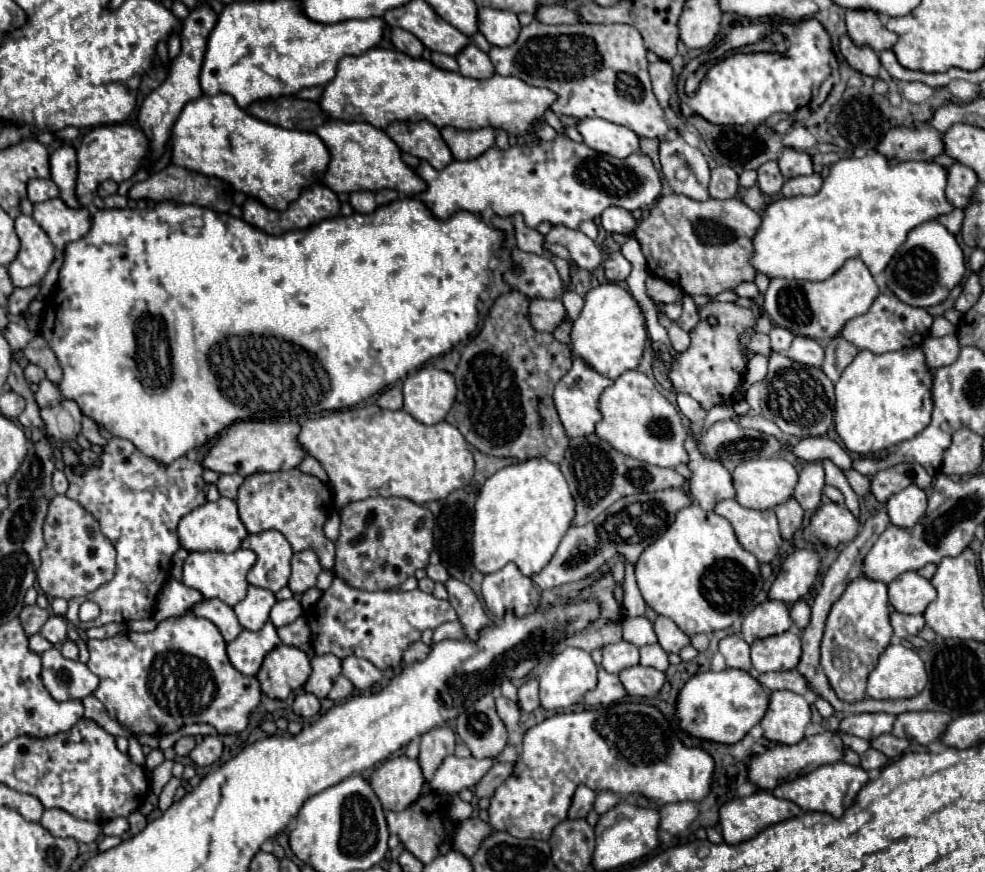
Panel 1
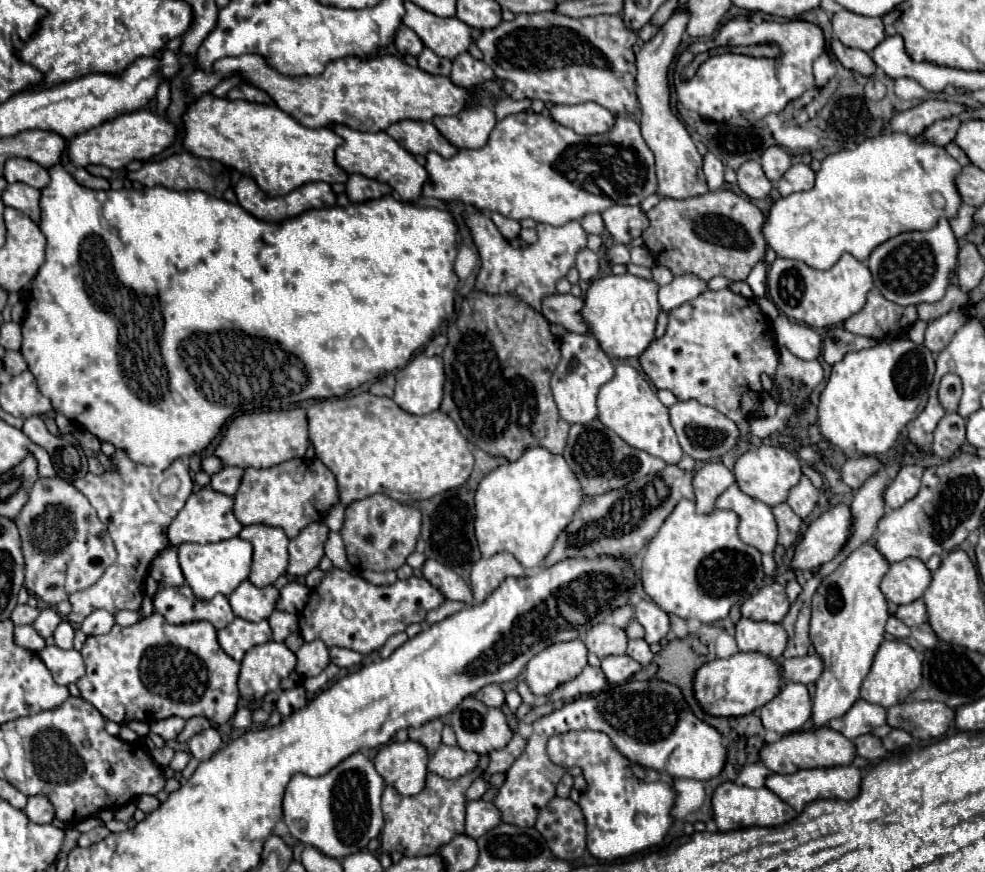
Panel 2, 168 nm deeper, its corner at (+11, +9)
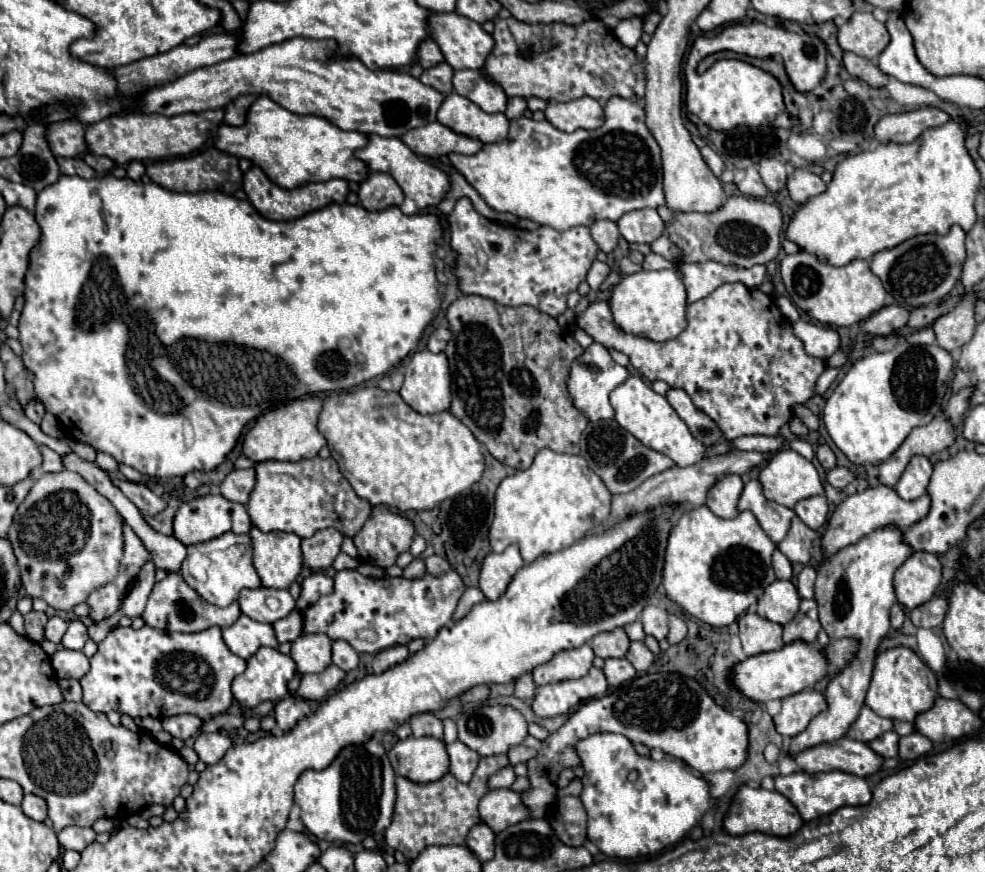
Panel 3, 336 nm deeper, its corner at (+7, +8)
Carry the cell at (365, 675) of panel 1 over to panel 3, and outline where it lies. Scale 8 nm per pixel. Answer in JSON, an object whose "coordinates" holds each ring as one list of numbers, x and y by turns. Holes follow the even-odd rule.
{"coordinates":[[336,640,332,644,332,664,346,672,354,670,358,666,358,652,346,640]]}

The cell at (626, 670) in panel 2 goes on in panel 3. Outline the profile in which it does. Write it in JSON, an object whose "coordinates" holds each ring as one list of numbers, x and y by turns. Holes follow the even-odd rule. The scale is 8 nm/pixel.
{"coordinates":[[608,658,604,664,604,676,610,688,618,688,624,682,632,680,636,676,636,670,626,658]]}

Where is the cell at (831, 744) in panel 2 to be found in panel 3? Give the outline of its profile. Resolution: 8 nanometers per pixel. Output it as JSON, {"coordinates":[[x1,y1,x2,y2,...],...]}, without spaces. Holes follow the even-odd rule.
{"coordinates":[[844,736,836,742,826,742,796,754,794,762,812,774,842,770,864,778,876,774,882,768,884,758,878,758,878,754,874,754,866,742]]}

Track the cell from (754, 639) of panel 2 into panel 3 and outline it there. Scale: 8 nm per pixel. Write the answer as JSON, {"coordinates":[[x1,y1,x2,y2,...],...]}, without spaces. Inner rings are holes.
{"coordinates":[[746,612,738,618,738,636,746,656,780,650,784,646,782,626,758,616,756,612]]}

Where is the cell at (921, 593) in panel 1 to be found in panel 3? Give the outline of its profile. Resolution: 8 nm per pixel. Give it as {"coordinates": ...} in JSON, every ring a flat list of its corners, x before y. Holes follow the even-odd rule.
{"coordinates":[[912,552,894,574,896,598,906,608,928,602,942,582,942,564,936,554]]}

